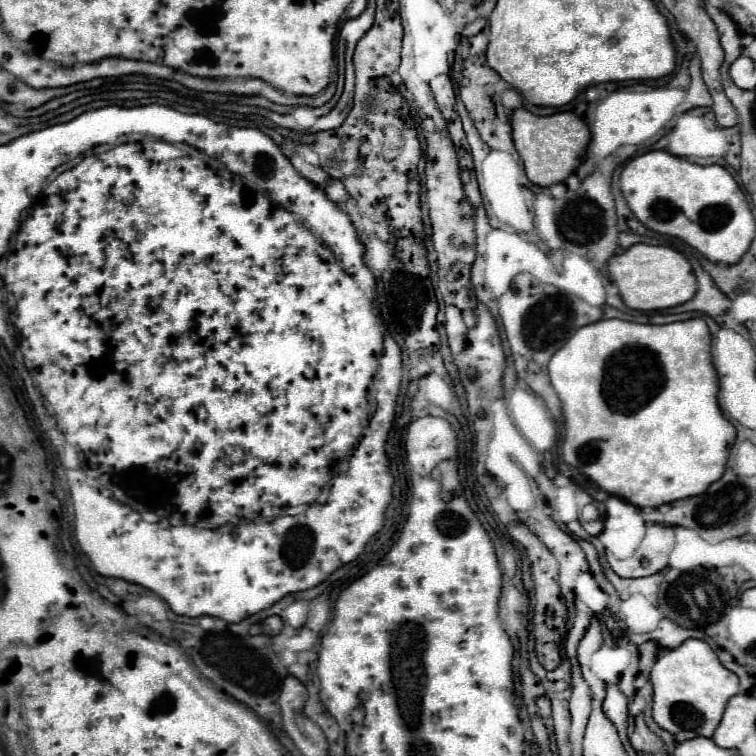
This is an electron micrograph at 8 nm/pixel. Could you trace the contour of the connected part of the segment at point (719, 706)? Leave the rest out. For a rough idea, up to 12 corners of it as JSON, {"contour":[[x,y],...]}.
{"contour":[[703,640],[651,670],[653,720],[711,738],[739,692]]}

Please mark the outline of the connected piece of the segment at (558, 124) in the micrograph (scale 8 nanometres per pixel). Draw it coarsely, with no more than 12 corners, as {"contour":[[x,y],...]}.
{"contour":[[575,112],[511,114],[513,142],[537,186],[585,160],[589,128]]}

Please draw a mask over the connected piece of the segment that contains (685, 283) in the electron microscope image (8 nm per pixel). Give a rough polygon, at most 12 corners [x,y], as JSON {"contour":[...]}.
{"contour":[[635,244],[607,262],[625,306],[663,310],[693,298],[691,264]]}

